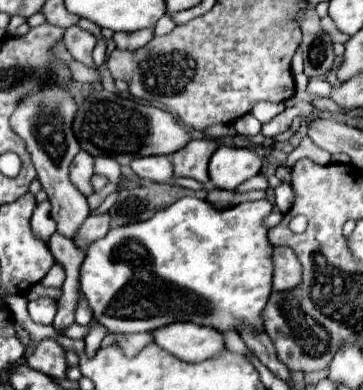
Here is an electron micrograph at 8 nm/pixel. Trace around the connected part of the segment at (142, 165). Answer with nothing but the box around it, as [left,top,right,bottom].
[132,156,174,184]

